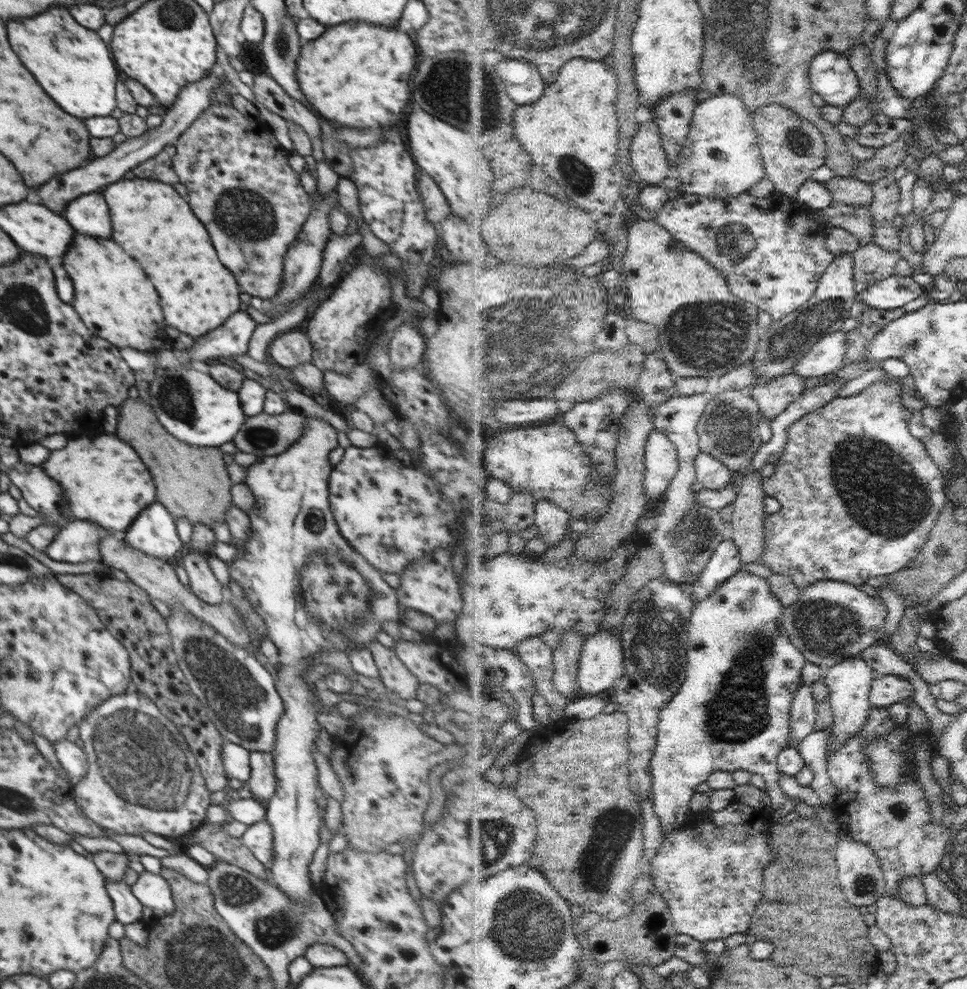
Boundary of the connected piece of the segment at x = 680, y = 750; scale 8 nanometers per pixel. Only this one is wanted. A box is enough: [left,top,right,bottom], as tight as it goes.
[653,570,809,836]

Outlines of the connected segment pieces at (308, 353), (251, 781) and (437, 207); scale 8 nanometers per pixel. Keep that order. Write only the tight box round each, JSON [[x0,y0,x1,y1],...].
[[268,329,313,369],[247,751,277,804],[417,171,451,225]]

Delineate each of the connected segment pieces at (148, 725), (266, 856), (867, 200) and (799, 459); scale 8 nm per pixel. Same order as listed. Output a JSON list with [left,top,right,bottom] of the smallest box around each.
[[73,692,211,840],[240,819,273,869],[824,176,875,207],[760,379,948,591]]

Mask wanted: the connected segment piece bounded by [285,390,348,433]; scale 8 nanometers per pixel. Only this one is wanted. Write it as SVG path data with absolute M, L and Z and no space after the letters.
M289 390L287 396L288 405L295 410L299 410L305 416L317 416L323 418L328 424L331 424L335 429L342 432L348 432L346 421L339 415L336 415L329 407L325 407L321 400L317 397L307 396L302 393L302 390Z

